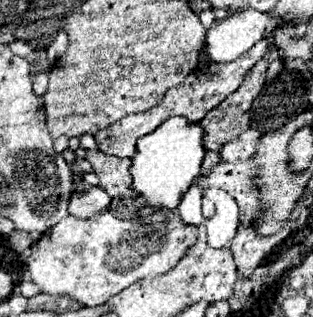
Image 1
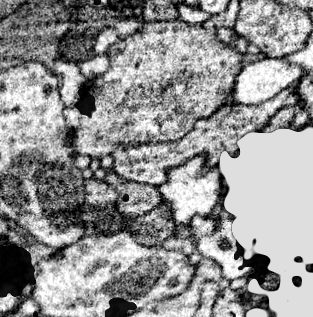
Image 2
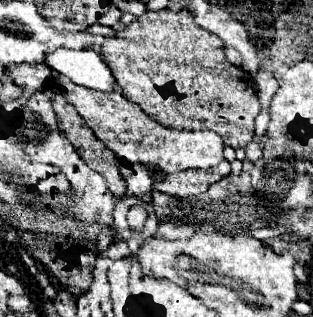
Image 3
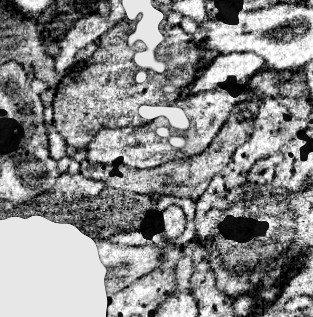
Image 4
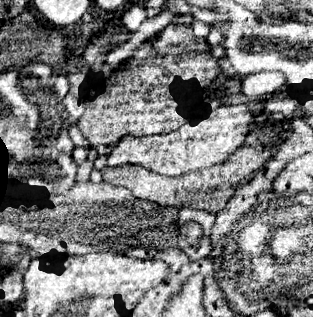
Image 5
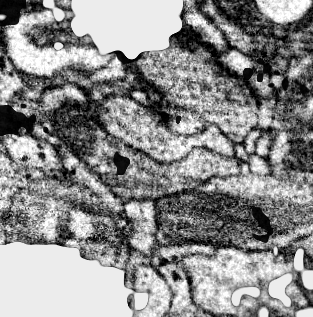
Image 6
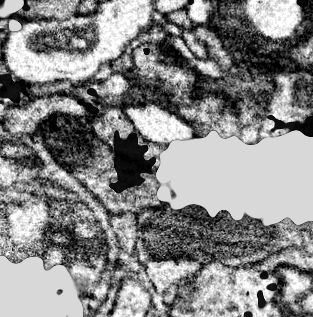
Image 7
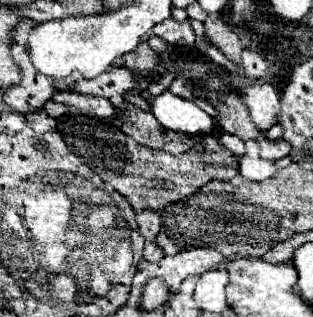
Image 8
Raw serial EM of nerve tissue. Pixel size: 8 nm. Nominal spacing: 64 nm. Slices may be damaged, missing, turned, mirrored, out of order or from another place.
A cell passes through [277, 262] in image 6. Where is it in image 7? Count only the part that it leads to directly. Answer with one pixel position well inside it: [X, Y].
[238, 304]

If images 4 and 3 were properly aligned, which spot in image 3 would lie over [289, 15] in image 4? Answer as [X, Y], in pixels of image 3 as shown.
[23, 15]

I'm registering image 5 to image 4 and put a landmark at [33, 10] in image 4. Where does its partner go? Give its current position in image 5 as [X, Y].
[64, 16]

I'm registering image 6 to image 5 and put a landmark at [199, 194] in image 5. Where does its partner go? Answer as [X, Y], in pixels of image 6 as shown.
[136, 182]

